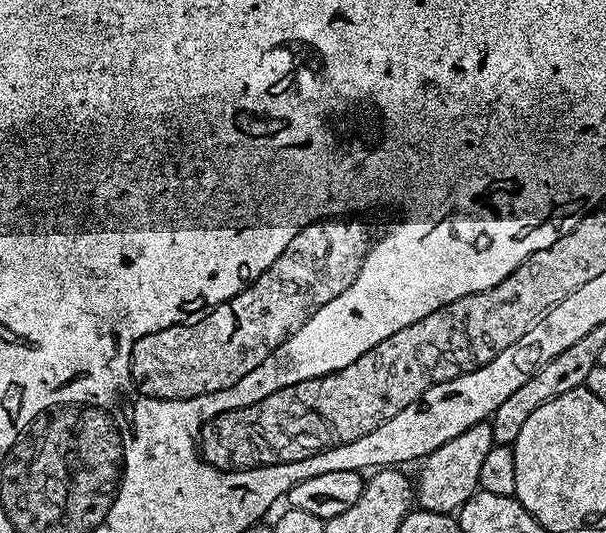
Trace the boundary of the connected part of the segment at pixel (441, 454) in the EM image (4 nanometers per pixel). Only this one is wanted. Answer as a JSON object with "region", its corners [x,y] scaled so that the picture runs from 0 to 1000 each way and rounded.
{"region":[[[802,790],[777,797],[777,805],[764,805],[757,820],[744,820],[744,827],[703,854],[693,871],[695,887],[685,895],[685,936],[695,942],[690,944],[693,957],[748,962],[759,955],[790,919],[790,878],[815,835],[814,797]]]}

